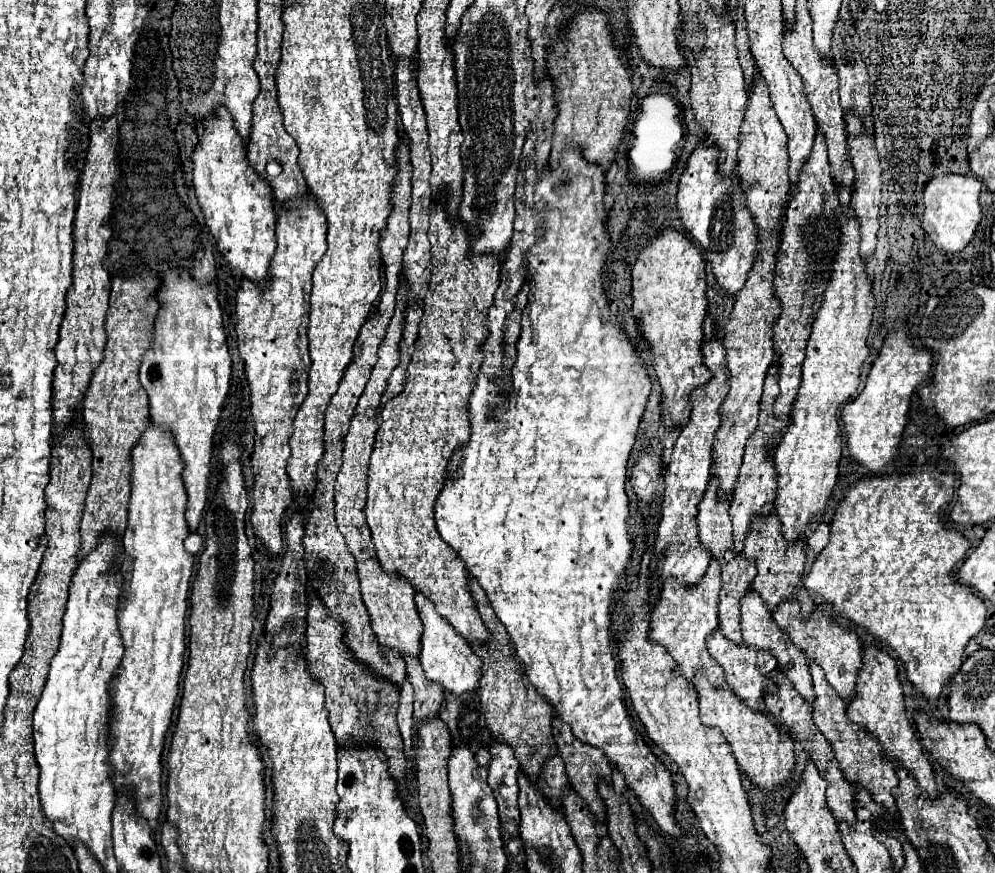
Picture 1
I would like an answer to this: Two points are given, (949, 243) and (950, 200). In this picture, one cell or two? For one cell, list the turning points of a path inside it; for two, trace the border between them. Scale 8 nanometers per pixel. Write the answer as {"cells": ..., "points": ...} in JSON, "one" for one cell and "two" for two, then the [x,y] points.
{"cells":"one","points":[[942,222]]}

